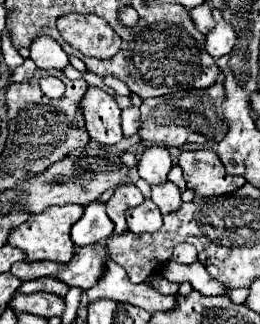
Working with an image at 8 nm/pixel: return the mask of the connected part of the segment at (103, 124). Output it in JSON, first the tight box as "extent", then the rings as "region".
{"extent":[80,87,122,145],"region":[[[88,87],[80,109],[86,121],[86,131],[92,139],[104,145],[116,145],[122,139],[120,107],[106,91],[100,87]]]}

